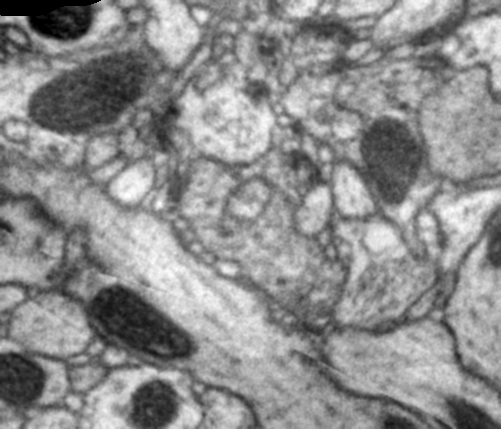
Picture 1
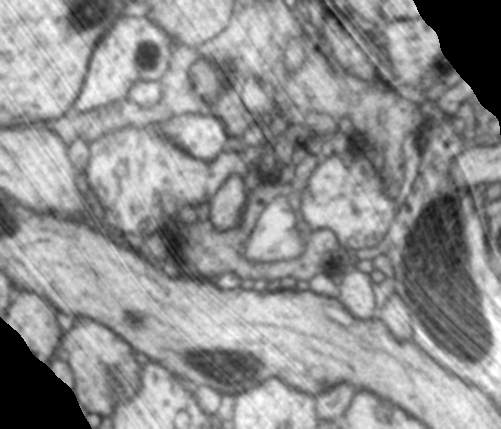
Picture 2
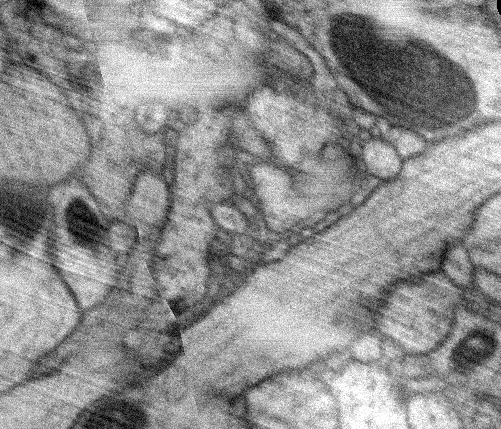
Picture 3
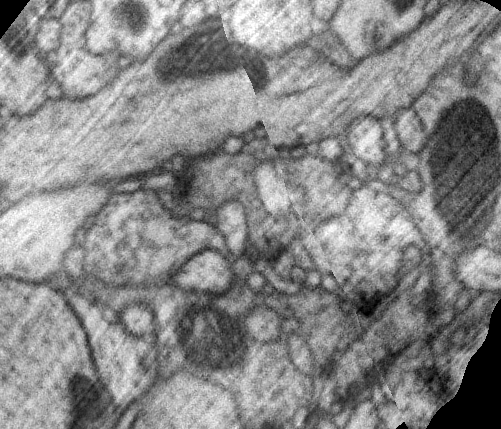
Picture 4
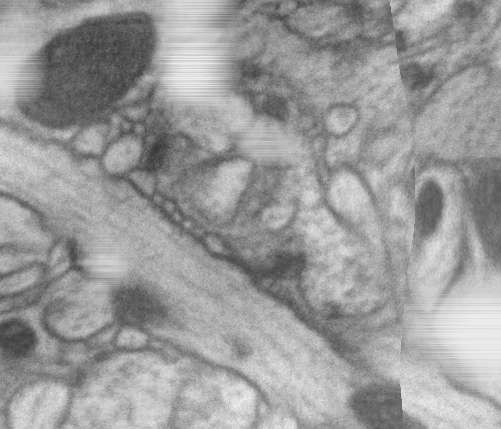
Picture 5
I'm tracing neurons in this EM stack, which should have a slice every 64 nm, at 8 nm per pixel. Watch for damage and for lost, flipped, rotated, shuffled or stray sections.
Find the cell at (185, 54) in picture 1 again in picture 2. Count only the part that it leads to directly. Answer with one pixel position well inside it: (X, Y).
(474, 166)

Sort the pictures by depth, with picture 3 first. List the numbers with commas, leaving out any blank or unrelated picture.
3, 5, 2, 4, 1

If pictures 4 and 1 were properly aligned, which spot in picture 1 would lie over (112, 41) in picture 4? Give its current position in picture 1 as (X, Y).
(183, 405)

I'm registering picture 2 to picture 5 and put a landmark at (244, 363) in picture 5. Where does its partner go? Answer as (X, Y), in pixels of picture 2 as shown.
(119, 322)

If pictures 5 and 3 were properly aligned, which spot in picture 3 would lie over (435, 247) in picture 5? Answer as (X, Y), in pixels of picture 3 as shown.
(77, 252)

